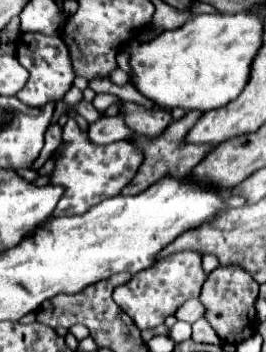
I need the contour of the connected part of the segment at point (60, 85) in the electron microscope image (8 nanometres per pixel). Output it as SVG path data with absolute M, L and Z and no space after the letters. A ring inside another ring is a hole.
M21 33L17 39L17 59L29 71L27 85L17 93L17 99L29 107L45 107L47 103L57 103L71 89L75 71L69 55L69 47L61 35L43 33Z

